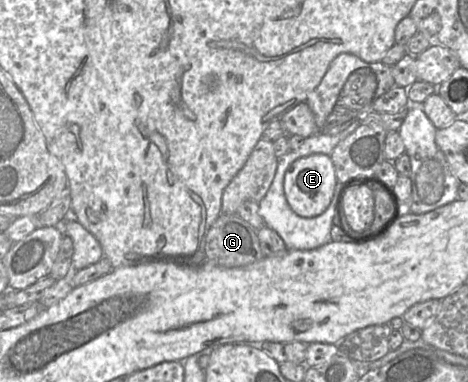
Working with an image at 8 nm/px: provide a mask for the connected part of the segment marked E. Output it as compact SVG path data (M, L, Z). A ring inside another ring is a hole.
M312 154L293 162L285 173L284 194L290 208L300 217L316 217L328 208L336 188L337 179L331 157Z

